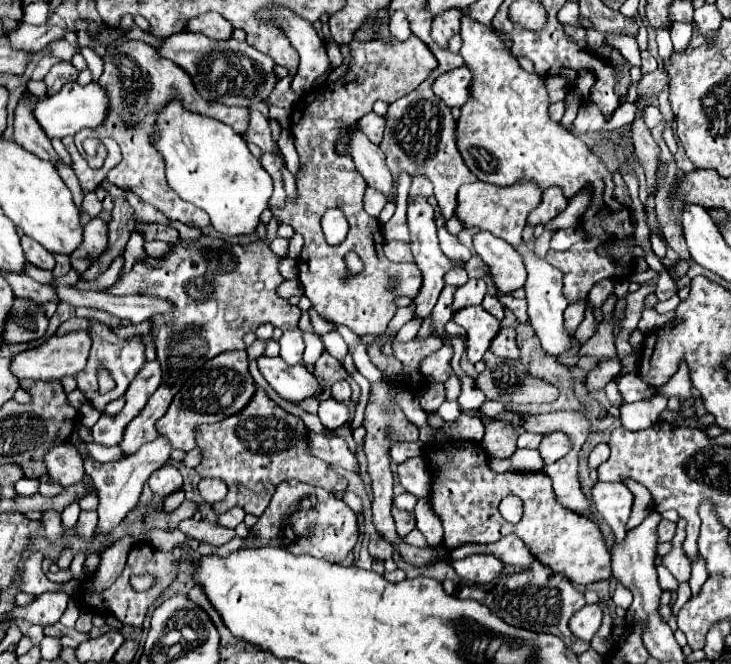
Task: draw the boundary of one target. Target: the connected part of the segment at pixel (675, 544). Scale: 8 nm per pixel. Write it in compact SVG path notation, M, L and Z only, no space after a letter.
M678 520L678 530L672 538L672 550L666 556L662 556L662 566L666 566L678 582L688 582L690 578L690 560L684 556L682 550L684 538L686 538L686 526L684 520Z

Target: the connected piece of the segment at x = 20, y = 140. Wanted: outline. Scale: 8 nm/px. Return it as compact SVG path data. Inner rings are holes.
M22 98L18 102L16 118L14 118L14 140L16 140L16 144L20 144L28 152L32 152L34 156L56 166L60 162L60 158L54 152L50 140L46 138L46 134L42 132L40 124L36 122L36 118L32 114L34 102L36 100L28 100L28 98Z

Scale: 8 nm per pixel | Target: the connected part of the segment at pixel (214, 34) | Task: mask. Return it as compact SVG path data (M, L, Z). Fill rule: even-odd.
M206 12L204 16L198 16L196 20L190 20L186 24L188 30L192 32L202 32L212 40L230 40L232 38L232 24L228 24L228 20L224 20L220 14L216 12Z

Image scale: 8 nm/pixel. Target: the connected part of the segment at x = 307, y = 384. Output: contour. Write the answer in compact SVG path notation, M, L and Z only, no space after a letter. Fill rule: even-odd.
M260 356L258 368L266 382L278 392L278 396L282 396L288 402L302 402L314 396L318 388L318 380L314 378L314 374L310 374L302 364L296 366L286 364L280 356L278 358Z

